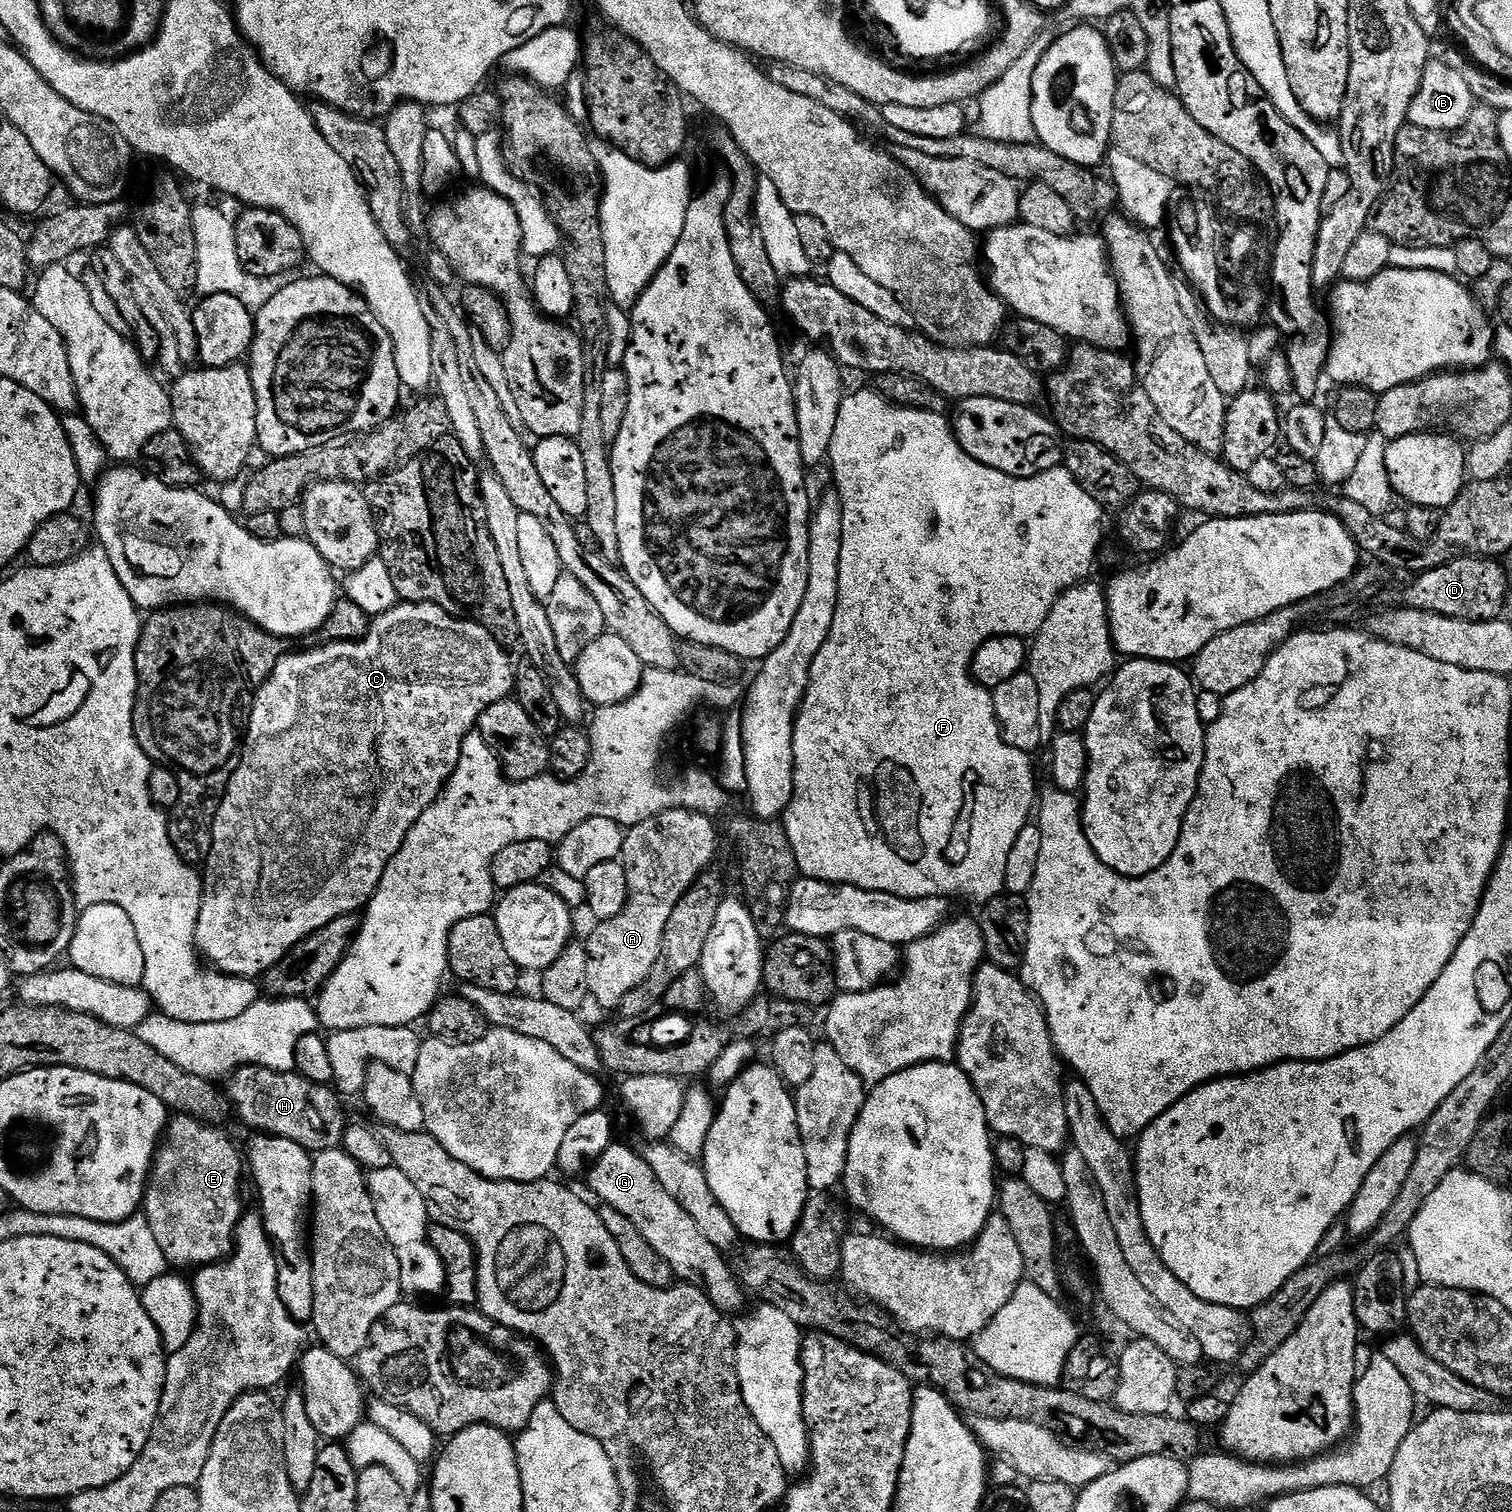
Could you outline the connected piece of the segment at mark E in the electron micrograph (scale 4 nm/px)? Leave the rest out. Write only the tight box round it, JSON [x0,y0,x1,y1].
[142,1114,246,1270]

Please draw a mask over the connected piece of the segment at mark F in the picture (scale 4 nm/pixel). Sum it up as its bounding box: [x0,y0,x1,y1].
[782,395,1105,902]

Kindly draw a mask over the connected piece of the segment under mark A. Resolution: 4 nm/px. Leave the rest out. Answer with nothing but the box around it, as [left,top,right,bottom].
[586,809,717,1009]

